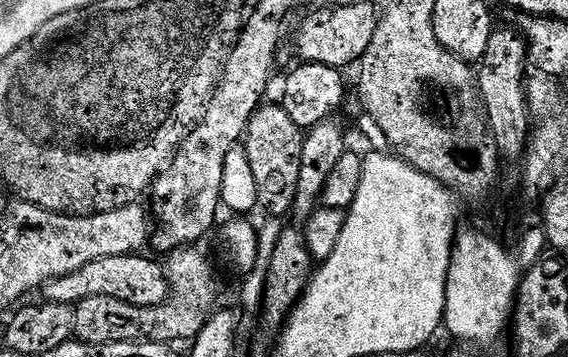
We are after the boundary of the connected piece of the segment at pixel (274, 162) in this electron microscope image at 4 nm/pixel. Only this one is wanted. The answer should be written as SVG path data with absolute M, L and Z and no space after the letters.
M285 107L280 108L262 108L253 113L246 126L245 135L250 138L249 157L252 174L255 176L257 184L257 205L268 210L276 218L282 218L288 210L292 210L296 200L296 188L299 182L300 170L302 166L303 142L305 133L303 129L298 128L296 122L290 117L290 113Z

